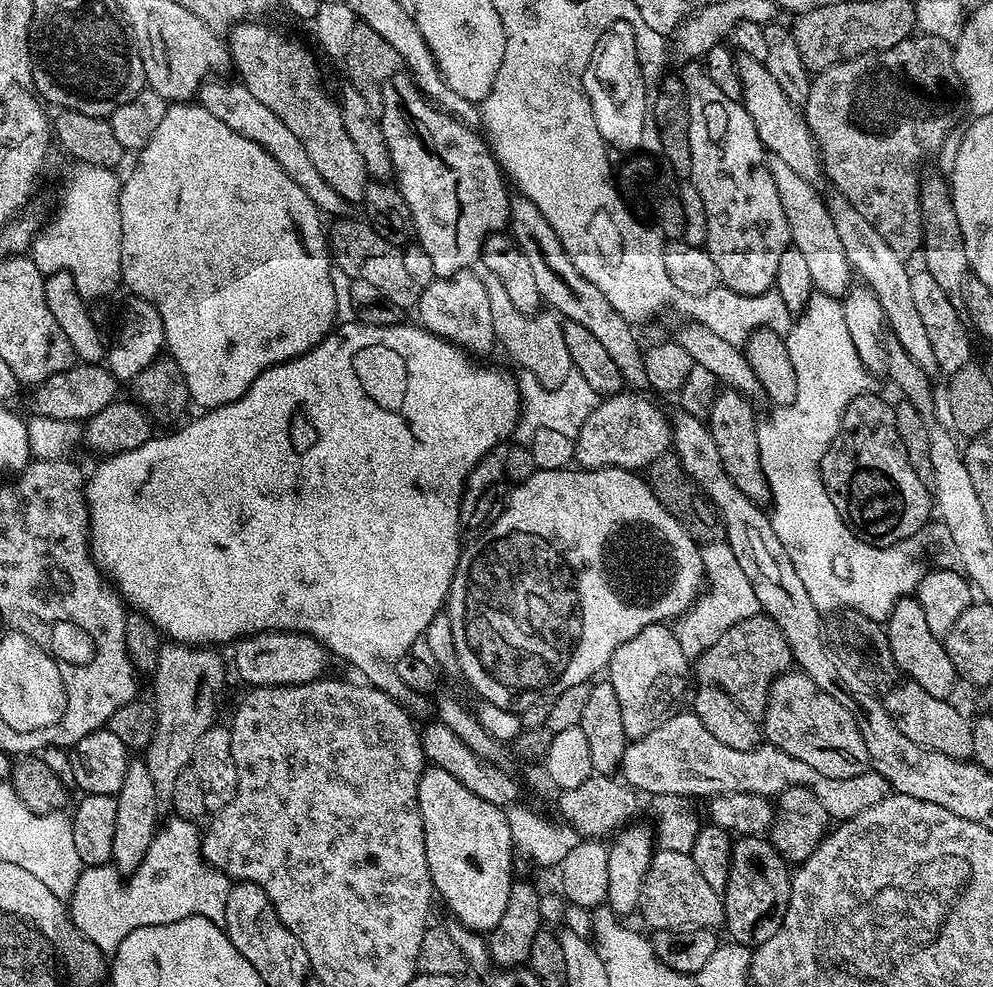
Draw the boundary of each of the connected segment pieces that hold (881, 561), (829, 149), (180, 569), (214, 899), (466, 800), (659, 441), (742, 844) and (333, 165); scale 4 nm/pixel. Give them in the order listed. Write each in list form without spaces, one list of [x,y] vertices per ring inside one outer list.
[[[813,291],[807,308],[795,317],[792,327],[788,329],[786,341],[790,361],[797,374],[798,396],[792,406],[773,407],[772,417],[769,420],[761,419],[756,425],[758,454],[768,483],[770,505],[772,504],[770,515],[774,534],[778,534],[778,542],[782,542],[786,554],[790,554],[790,562],[794,562],[794,570],[798,570],[798,578],[804,580],[806,594],[810,594],[810,602],[814,602],[817,613],[832,614],[837,610],[861,612],[863,608],[872,610],[870,596],[876,594],[880,586],[884,590],[894,590],[894,580],[884,580],[888,584],[878,584],[878,580],[872,580],[872,578],[876,578],[878,574],[888,574],[888,578],[894,578],[894,576],[900,578],[902,576],[900,572],[904,570],[902,550],[896,550],[896,544],[888,548],[879,548],[876,544],[861,540],[849,528],[847,522],[838,514],[834,502],[830,502],[830,494],[826,494],[826,486],[820,477],[820,463],[834,434],[838,434],[838,426],[842,422],[842,414],[846,406],[850,406],[850,402],[858,398],[858,394],[869,391],[873,387],[874,376],[865,368],[859,358],[858,350],[855,349],[850,329],[846,324],[843,303],[828,293]]]
[[[913,34],[908,39],[898,42],[898,46],[890,46],[881,52],[871,52],[853,60],[844,60],[841,64],[835,64],[825,68],[822,72],[815,73],[812,76],[808,100],[802,106],[804,120],[808,124],[808,129],[812,132],[812,137],[816,139],[816,147],[820,149],[820,163],[823,175],[825,177],[829,176],[832,179],[833,186],[836,187],[833,189],[839,195],[847,198],[854,206],[854,210],[858,210],[858,214],[862,214],[862,218],[866,218],[866,222],[870,222],[870,226],[874,226],[874,230],[878,230],[882,234],[882,238],[886,238],[886,246],[890,246],[890,250],[894,250],[899,256],[905,258],[911,257],[912,244],[920,246],[924,242],[922,210],[920,209],[920,182],[922,179],[920,152],[930,150],[932,152],[940,149],[946,136],[960,124],[962,89],[960,78],[956,73],[955,66],[952,64],[952,56],[953,45],[949,41],[925,34]]]
[[[353,322],[341,323],[339,326],[333,327],[332,331],[328,333],[328,337],[322,342],[318,342],[318,346],[314,346],[306,354],[296,356],[293,360],[287,360],[285,364],[271,364],[262,374],[258,374],[258,378],[254,378],[254,382],[242,394],[242,398],[217,408],[201,411],[200,417],[190,421],[185,428],[180,428],[177,432],[170,433],[169,436],[153,435],[152,439],[147,440],[142,446],[138,446],[138,450],[130,450],[117,456],[101,459],[99,461],[101,464],[87,477],[86,495],[88,497],[88,531],[92,559],[96,561],[101,573],[111,581],[116,591],[120,593],[125,605],[129,609],[139,612],[141,616],[145,616],[169,641],[197,646],[221,646],[220,644],[228,643],[231,645],[246,636],[255,636],[257,632],[305,632],[324,645],[333,657],[341,656],[346,663],[353,664],[364,675],[361,677],[367,683],[398,701],[407,710],[409,716],[424,722],[433,715],[433,701],[425,693],[408,685],[407,679],[403,675],[400,677],[396,663],[411,650],[415,640],[417,643],[423,637],[426,626],[430,626],[430,618],[434,618],[434,614],[445,607],[448,591],[454,578],[454,570],[458,566],[462,551],[460,498],[464,495],[464,483],[467,482],[472,468],[481,458],[496,450],[496,447],[499,449],[505,443],[503,440],[515,433],[516,423],[520,420],[520,391],[516,385],[516,377],[511,371],[508,373],[503,372],[500,368],[487,368],[484,364],[471,364],[468,361],[471,360],[469,353],[465,352],[463,348],[426,331],[419,323],[406,323],[372,325]]]
[[[171,818],[159,825],[146,850],[146,856],[138,866],[138,870],[127,877],[128,885],[124,885],[125,877],[115,867],[100,864],[96,868],[85,867],[75,884],[75,890],[68,902],[69,916],[72,924],[88,941],[94,942],[98,950],[111,954],[118,950],[122,938],[142,926],[162,926],[170,922],[178,922],[182,918],[201,916],[210,922],[223,925],[226,918],[226,894],[230,887],[227,876],[218,868],[204,863],[200,854],[201,829],[191,820]]]
[[[435,766],[425,767],[418,782],[418,810],[422,814],[422,830],[426,838],[426,862],[430,866],[430,878],[437,897],[444,899],[451,915],[460,924],[470,930],[487,934],[494,926],[498,926],[506,901],[510,899],[510,886],[514,879],[512,873],[512,854],[514,847],[507,822],[505,809],[494,806],[478,794],[466,790],[454,774],[446,774],[446,770]]]
[[[621,390],[597,403],[596,408],[582,422],[582,430],[575,436],[575,463],[581,468],[647,469],[654,458],[672,447],[672,425],[669,417],[640,390]]]
[[[741,836],[732,845],[732,861],[728,867],[728,881],[723,890],[724,923],[731,943],[743,944],[754,950],[762,942],[770,942],[784,924],[792,893],[790,868],[771,839],[759,836]]]
[[[264,23],[234,24],[227,33],[226,43],[229,52],[232,53],[235,71],[237,73],[240,71],[239,83],[244,84],[246,90],[250,90],[250,94],[254,94],[258,102],[262,102],[262,106],[274,110],[274,114],[282,118],[283,124],[290,129],[290,134],[294,134],[294,138],[298,138],[298,142],[306,146],[306,154],[310,162],[314,162],[318,174],[322,174],[325,182],[332,184],[334,190],[338,190],[338,194],[342,194],[342,198],[348,201],[349,205],[359,205],[364,199],[364,187],[370,182],[370,177],[366,162],[362,160],[361,154],[358,154],[357,147],[350,140],[346,126],[343,125],[340,105],[331,95],[328,97],[327,90],[320,85],[320,72],[316,69],[315,58],[306,49],[299,48],[294,41],[287,40],[278,29],[271,28],[270,25]]]

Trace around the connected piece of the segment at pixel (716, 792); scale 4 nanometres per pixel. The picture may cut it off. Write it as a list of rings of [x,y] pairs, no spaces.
[[[680,710],[668,717],[650,734],[642,738],[631,741],[628,749],[622,754],[622,762],[618,769],[619,775],[624,783],[636,789],[637,793],[653,792],[656,796],[704,796],[711,798],[713,796],[724,796],[728,792],[753,792],[759,796],[775,798],[782,790],[790,786],[802,786],[810,789],[826,806],[829,817],[833,821],[843,822],[862,814],[862,810],[870,810],[870,806],[878,806],[890,795],[890,789],[886,778],[882,774],[874,771],[866,771],[858,774],[854,778],[826,778],[826,774],[818,774],[814,766],[806,766],[798,758],[790,758],[786,750],[776,748],[774,745],[764,742],[750,750],[734,750],[731,746],[726,746],[723,742],[718,742],[706,726],[691,710]]]

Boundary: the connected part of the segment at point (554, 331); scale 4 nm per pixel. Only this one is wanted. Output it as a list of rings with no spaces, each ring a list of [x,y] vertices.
[[[489,275],[484,280],[484,285],[486,294],[490,298],[496,344],[508,351],[508,356],[514,363],[520,364],[516,366],[534,374],[534,378],[538,378],[538,382],[542,382],[544,388],[553,390],[563,388],[569,374],[574,369],[570,353],[566,350],[565,339],[562,338],[561,317],[551,310],[538,310],[533,316],[522,314],[522,310],[518,310],[518,306],[514,306],[514,302],[510,302],[506,289],[502,287],[502,282],[498,282],[496,276]]]

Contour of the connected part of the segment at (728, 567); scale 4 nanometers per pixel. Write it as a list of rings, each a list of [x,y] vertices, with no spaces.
[[[725,551],[723,555],[724,561],[720,564],[720,581],[716,584],[716,596],[701,595],[694,605],[694,610],[685,612],[674,624],[678,646],[682,646],[682,654],[686,654],[690,662],[699,659],[700,655],[715,642],[716,637],[729,630],[732,624],[760,612],[758,598],[754,598],[754,586],[750,578],[742,574],[738,558],[734,558],[734,554],[730,551]]]

